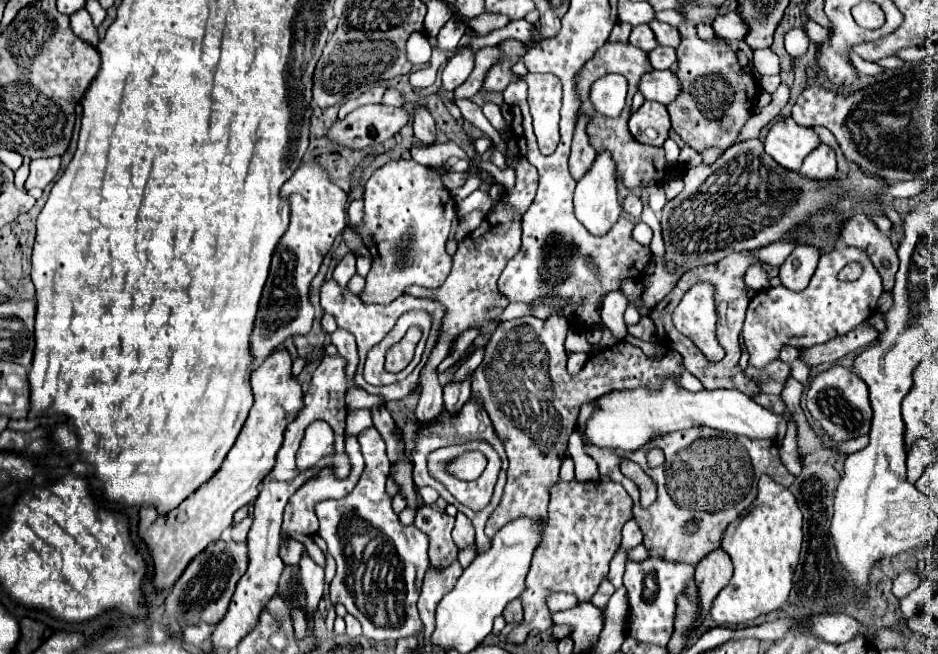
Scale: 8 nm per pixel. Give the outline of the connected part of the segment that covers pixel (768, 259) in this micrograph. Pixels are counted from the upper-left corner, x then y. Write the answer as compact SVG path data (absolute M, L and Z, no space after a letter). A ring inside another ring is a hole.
M790 237L790 239L776 241L776 243L768 245L768 247L762 247L762 249L758 249L758 251L754 251L754 253L756 253L756 257L760 257L762 263L782 265L784 259L790 255L790 251L792 251L796 245L798 245L798 243L792 241L792 237Z

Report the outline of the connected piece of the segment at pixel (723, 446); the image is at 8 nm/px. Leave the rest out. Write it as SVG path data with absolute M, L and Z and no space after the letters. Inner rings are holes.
M692 427L682 431L672 431L652 439L644 447L630 451L626 457L636 461L646 475L656 483L658 497L652 507L640 507L640 487L620 473L620 457L622 451L596 447L592 443L584 443L584 451L598 463L600 475L620 483L626 493L634 499L634 519L640 525L644 535L644 547L650 557L666 559L666 561L684 561L696 565L706 553L716 549L722 543L726 527L736 521L742 511L746 511L756 499L758 479L760 475L770 475L776 483L790 487L794 475L780 463L778 445L772 441L752 441L748 437L715 431L707 427ZM650 447L662 447L666 461L664 465L652 469L646 463L646 451ZM692 517L702 519L700 531L688 535L684 533L684 523Z

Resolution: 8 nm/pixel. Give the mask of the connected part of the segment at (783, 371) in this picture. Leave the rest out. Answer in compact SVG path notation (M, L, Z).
M776 359L766 365L765 369L758 369L749 365L744 369L744 373L752 381L758 383L758 387L763 393L778 395L784 387L786 377L790 375L790 367L781 360Z

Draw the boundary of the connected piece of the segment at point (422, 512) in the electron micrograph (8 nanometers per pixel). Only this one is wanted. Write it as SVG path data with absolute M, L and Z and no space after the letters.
M422 505L416 513L416 527L430 537L430 563L436 567L448 567L456 561L458 547L450 537L454 517L450 517L446 511Z

